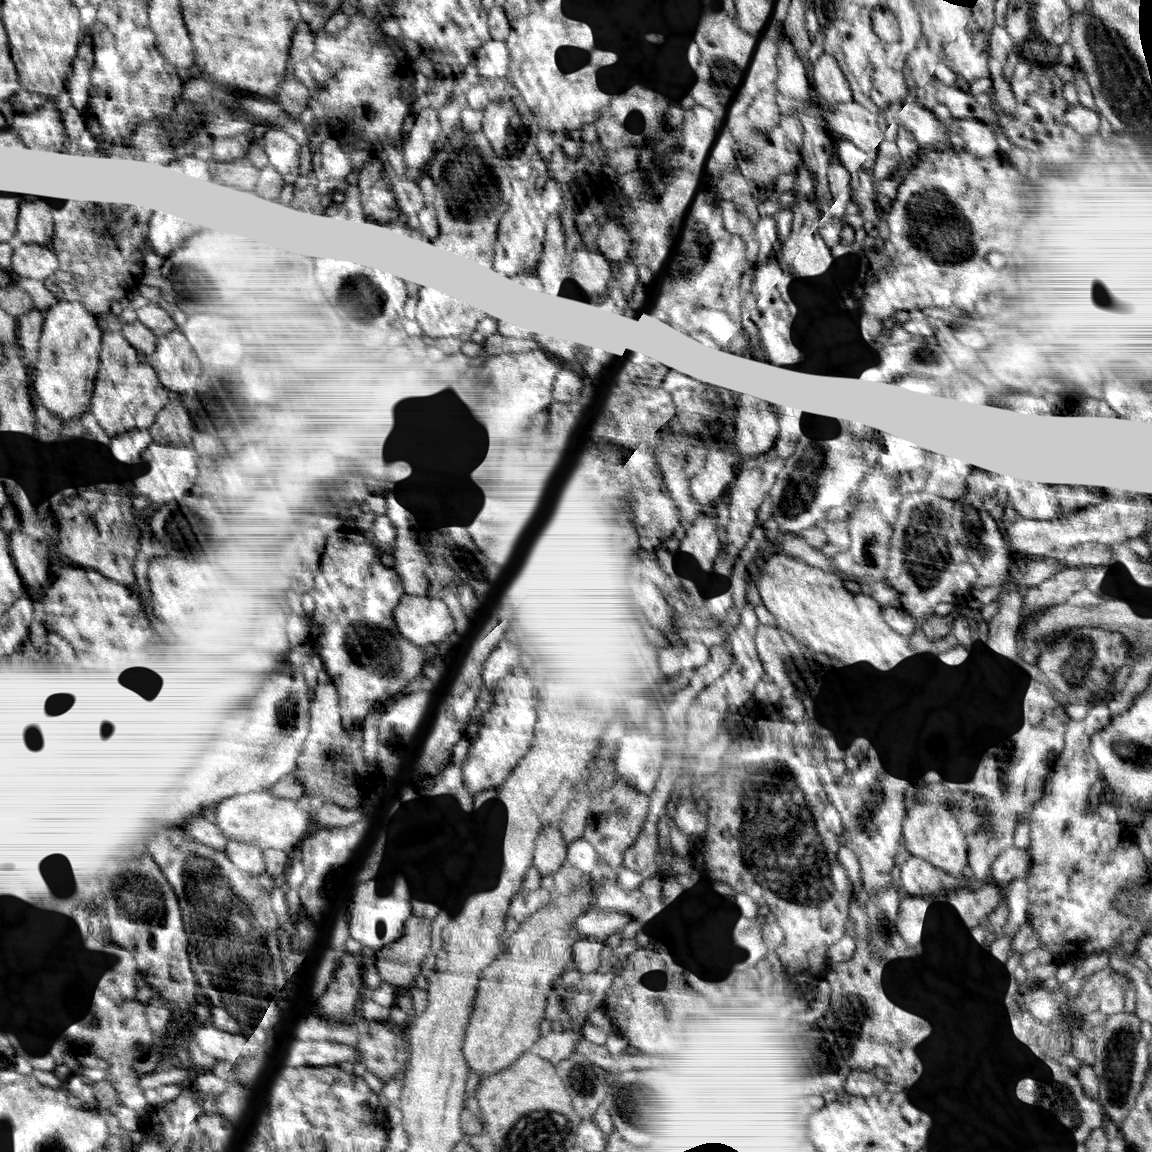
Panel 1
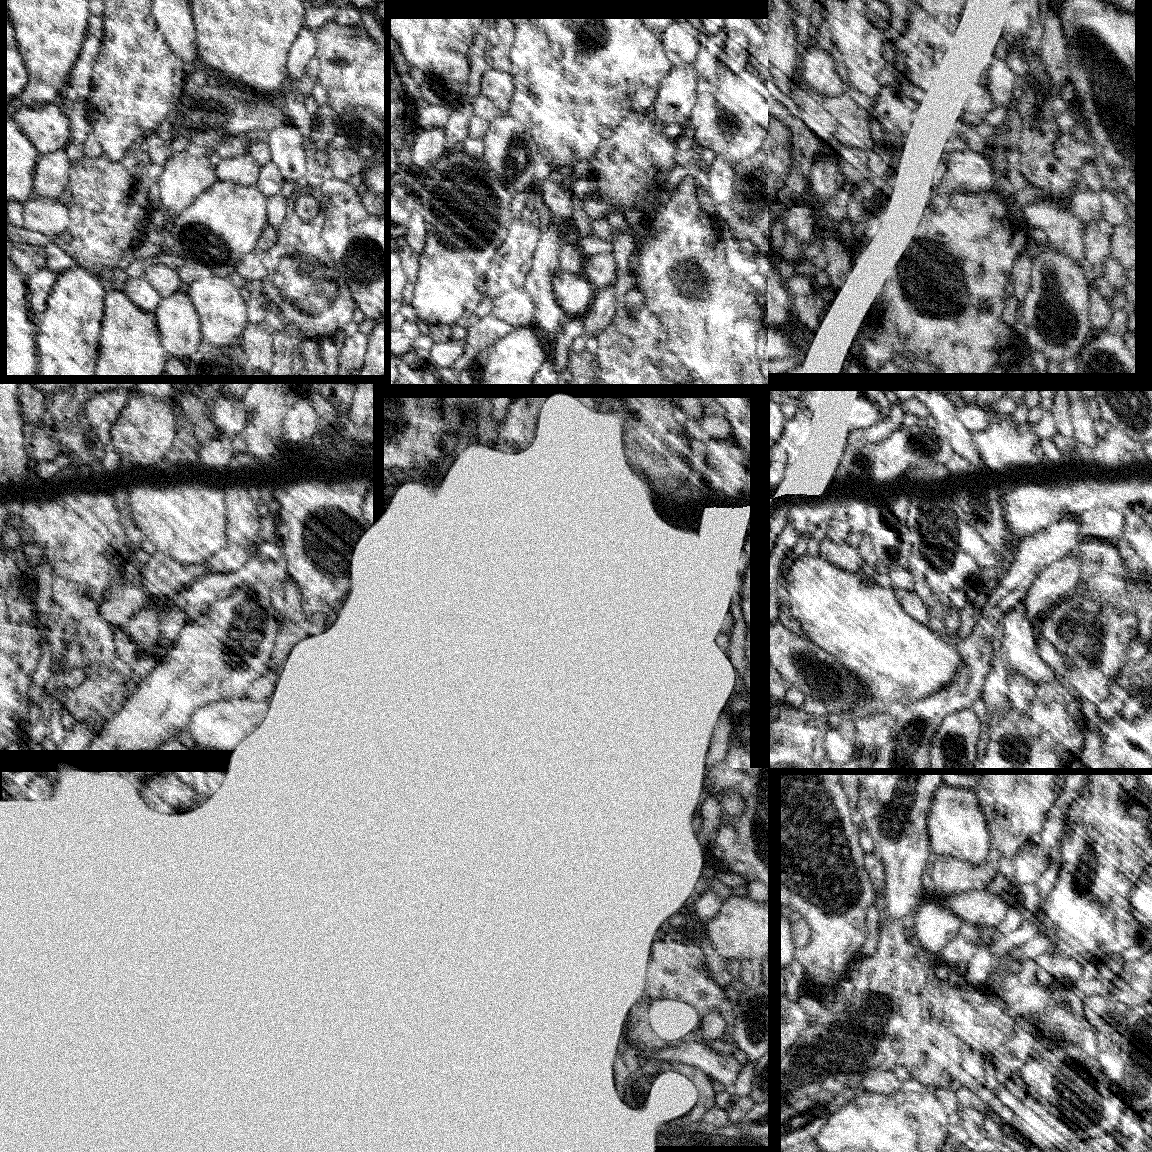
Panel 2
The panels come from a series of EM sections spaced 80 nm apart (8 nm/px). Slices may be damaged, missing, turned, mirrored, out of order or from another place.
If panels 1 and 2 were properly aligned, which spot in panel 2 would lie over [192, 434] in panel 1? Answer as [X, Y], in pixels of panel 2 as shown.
[171, 397]

